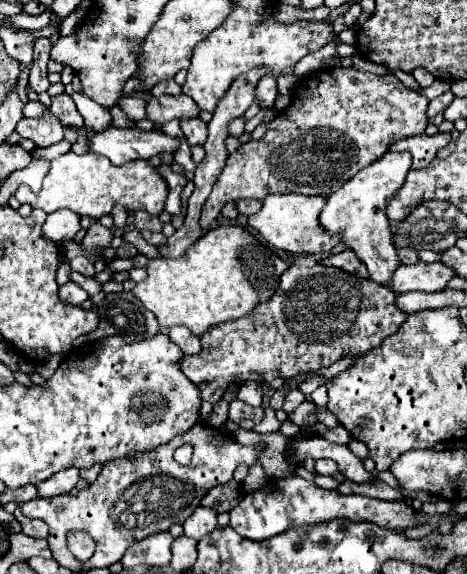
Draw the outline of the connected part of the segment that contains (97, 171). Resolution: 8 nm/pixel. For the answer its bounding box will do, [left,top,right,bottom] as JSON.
[16,151,168,219]

